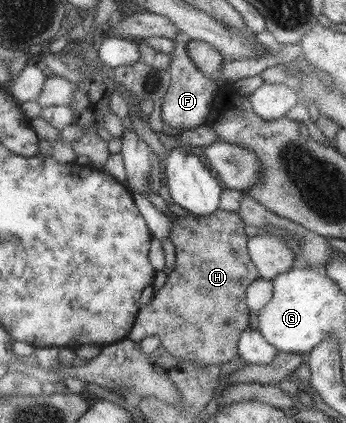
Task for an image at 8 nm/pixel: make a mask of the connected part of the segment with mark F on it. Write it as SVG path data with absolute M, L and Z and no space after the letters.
M175 41L173 52L170 54L170 85L163 95L161 105L161 122L179 130L193 129L207 121L211 112L212 99L216 97L218 88L216 83L204 77L201 71L191 62L188 57L186 43Z

